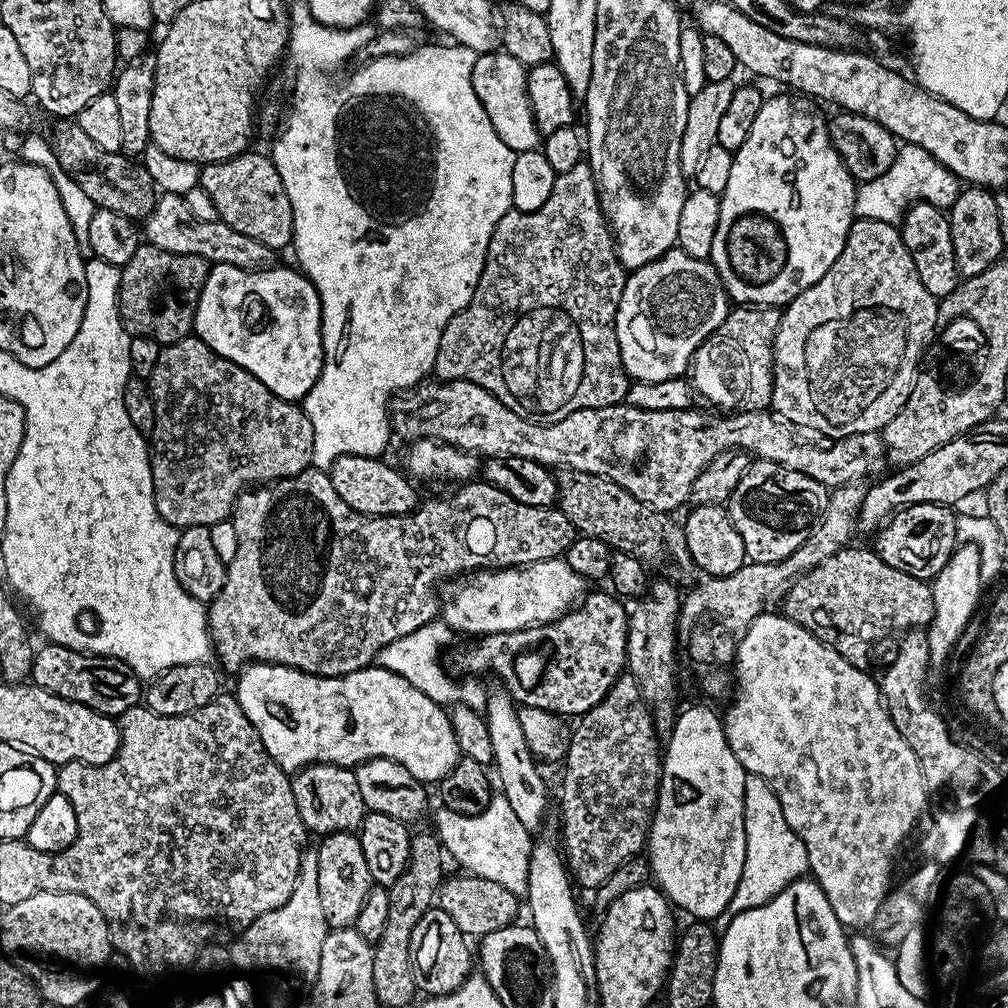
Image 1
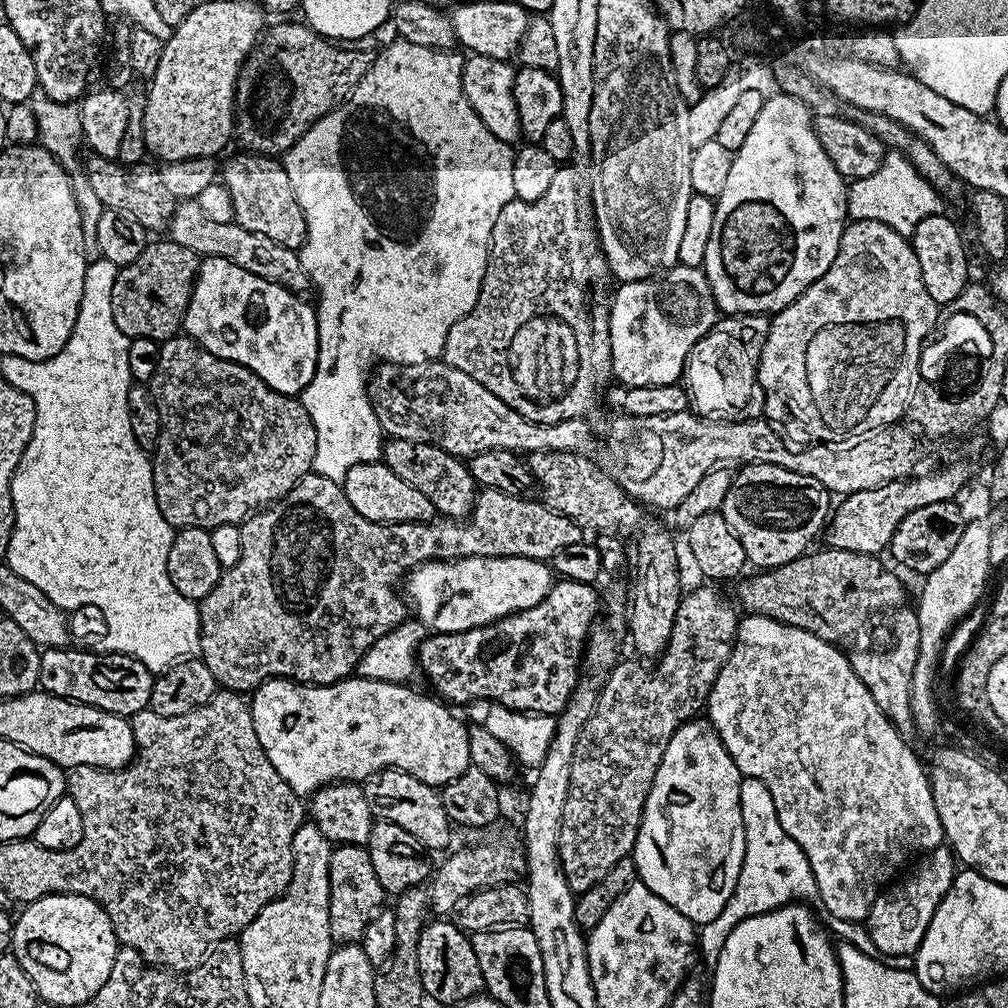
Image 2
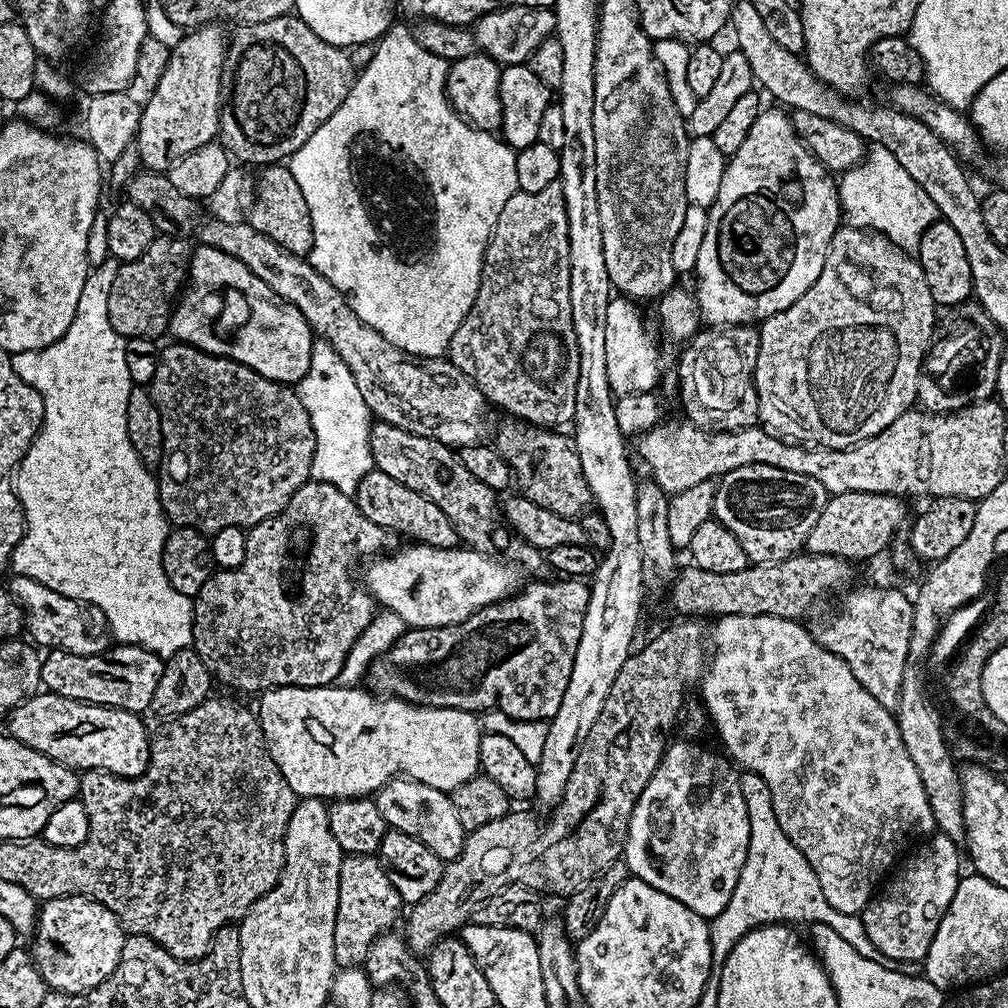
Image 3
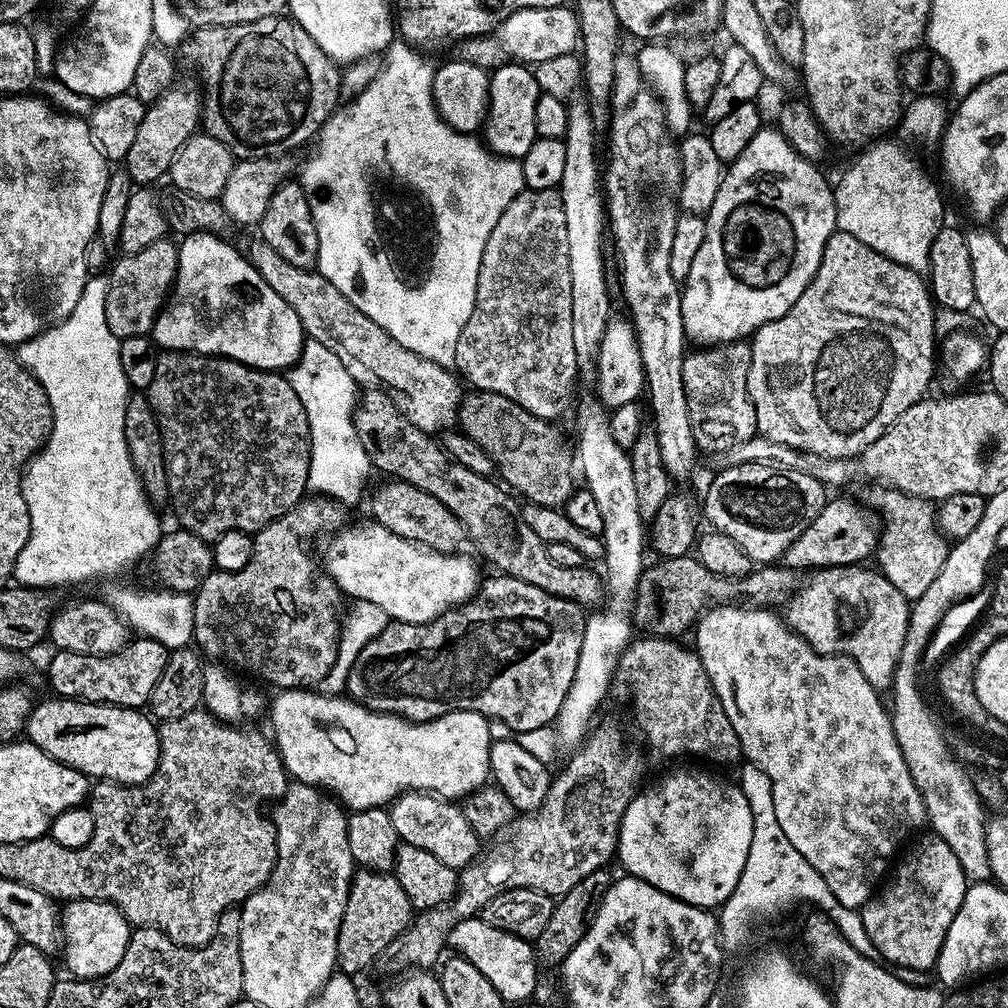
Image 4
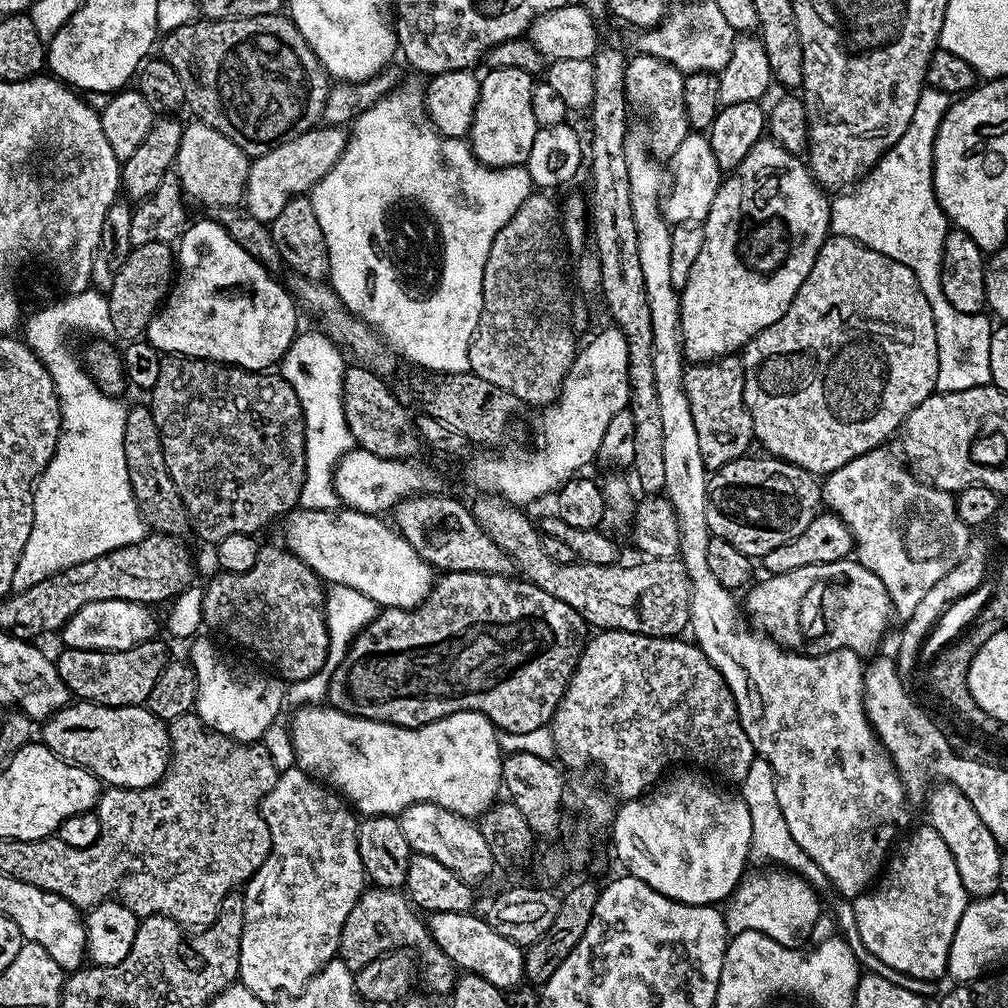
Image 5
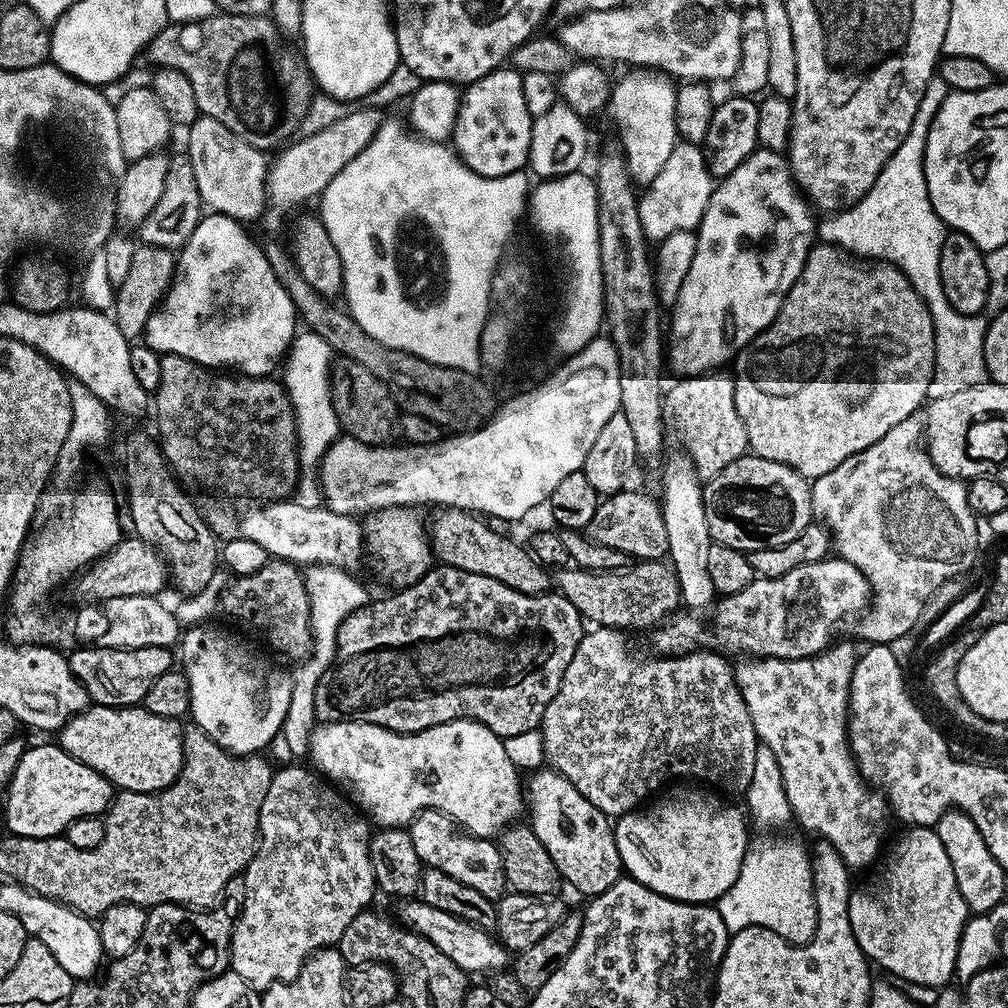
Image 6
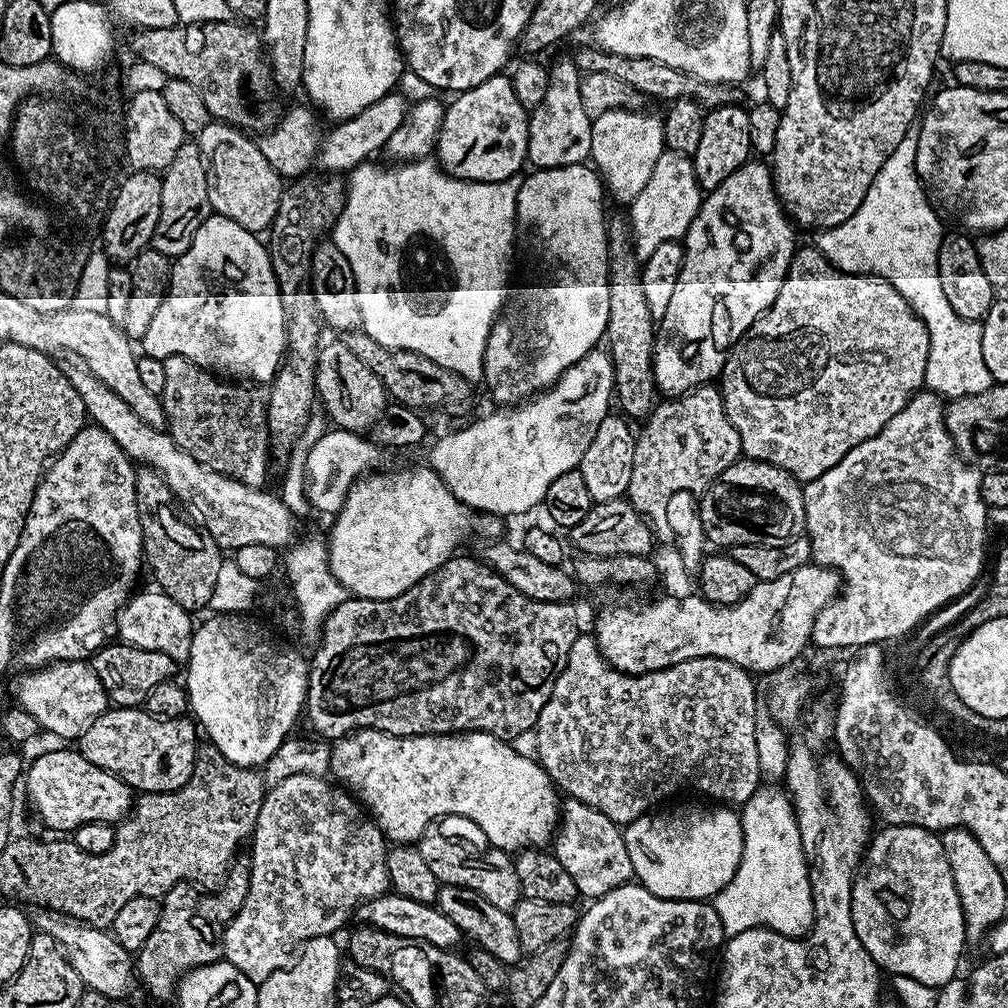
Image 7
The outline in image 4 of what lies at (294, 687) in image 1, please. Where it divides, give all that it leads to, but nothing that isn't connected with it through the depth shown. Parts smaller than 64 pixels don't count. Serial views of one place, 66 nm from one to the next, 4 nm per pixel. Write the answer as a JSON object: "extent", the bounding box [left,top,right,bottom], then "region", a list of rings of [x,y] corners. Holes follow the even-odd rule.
{"extent":[270,690,494,812],"region":[[[284,690],[276,697],[271,697],[270,712],[272,708],[272,732],[276,751],[280,753],[280,760],[284,763],[284,771],[288,773],[293,781],[308,784],[312,788],[318,788],[325,793],[331,794],[345,809],[352,812],[361,812],[367,808],[383,808],[391,805],[392,801],[402,792],[431,792],[433,796],[442,796],[453,802],[476,792],[479,788],[485,787],[490,780],[490,746],[494,739],[491,732],[488,717],[477,712],[451,712],[445,716],[439,716],[433,720],[404,720],[401,716],[389,716],[383,712],[371,712],[363,708],[351,698],[343,695],[326,696],[316,690]]]}

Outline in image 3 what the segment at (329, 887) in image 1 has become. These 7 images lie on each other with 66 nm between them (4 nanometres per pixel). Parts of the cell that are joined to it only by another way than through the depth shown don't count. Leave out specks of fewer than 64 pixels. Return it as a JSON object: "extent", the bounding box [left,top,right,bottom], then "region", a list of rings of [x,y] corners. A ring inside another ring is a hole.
{"extent":[334,855,402,969],"region":[[[345,855],[342,862],[342,874],[338,874],[338,918],[334,918],[334,958],[341,969],[351,968],[367,961],[368,951],[372,949],[372,943],[383,936],[393,927],[396,915],[402,909],[402,901],[398,890],[388,877],[388,871],[384,869],[379,855],[349,856]]]}

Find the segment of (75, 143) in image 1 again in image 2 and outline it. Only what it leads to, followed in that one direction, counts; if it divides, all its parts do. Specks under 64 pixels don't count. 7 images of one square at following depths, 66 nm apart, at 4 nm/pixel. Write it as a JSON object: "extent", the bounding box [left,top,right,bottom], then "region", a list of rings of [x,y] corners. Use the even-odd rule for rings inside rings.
{"extent":[83,154,178,230],"region":[[[92,154],[89,157],[83,161],[85,174],[105,208],[130,214],[149,230],[163,229],[167,225],[178,201],[174,194],[170,194],[170,190],[166,190],[160,172],[155,167],[152,169],[151,163],[125,166],[104,156]]]}

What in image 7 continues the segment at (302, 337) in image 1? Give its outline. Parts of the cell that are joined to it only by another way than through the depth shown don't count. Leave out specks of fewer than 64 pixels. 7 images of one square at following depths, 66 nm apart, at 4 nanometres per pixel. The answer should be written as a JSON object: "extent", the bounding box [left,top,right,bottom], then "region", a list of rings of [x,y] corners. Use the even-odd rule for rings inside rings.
{"extent":[139,215,288,382],"region":[[[209,215],[202,226],[198,226],[194,242],[190,242],[181,256],[175,257],[167,295],[162,306],[158,306],[158,314],[154,314],[150,322],[150,330],[146,330],[139,340],[139,351],[159,360],[165,360],[167,356],[181,356],[199,368],[207,368],[213,374],[240,382],[272,381],[286,355],[288,330],[280,287],[272,269],[272,257],[269,249],[260,245],[260,240],[257,233],[238,226],[238,222],[230,218]]]}

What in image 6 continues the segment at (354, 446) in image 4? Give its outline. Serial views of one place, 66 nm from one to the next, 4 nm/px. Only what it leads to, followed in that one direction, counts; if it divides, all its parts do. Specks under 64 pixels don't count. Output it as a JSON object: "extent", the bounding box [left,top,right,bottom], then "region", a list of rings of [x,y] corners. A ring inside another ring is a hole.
{"extent":[282,346,342,508],"region":[[[327,346],[320,348],[289,347],[286,363],[283,365],[282,383],[292,402],[292,411],[296,413],[296,439],[300,445],[300,477],[296,483],[294,499],[298,506],[319,508],[322,504],[320,491],[320,459],[326,450],[341,435],[342,429],[336,411],[332,409],[332,361],[334,353]]]}

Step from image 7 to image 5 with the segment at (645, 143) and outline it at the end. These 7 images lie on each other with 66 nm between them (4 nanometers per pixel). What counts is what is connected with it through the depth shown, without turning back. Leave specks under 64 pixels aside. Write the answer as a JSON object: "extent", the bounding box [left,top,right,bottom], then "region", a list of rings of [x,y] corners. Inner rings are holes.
{"extent":[624,54,690,162],"region":[[[636,54],[624,66],[624,94],[633,105],[641,104],[648,111],[646,143],[651,155],[661,162],[671,161],[674,150],[682,146],[690,131],[686,106],[682,103],[685,73],[679,72],[662,58]]]}

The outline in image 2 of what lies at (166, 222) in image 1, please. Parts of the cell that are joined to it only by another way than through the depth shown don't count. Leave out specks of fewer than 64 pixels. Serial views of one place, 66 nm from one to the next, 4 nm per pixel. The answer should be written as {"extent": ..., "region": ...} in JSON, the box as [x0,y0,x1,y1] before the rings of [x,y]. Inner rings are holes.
{"extent":[166,199,310,294],"region":[[[197,199],[177,203],[174,214],[166,225],[166,232],[179,246],[189,247],[201,258],[226,258],[226,262],[234,262],[234,266],[242,266],[242,270],[250,270],[250,274],[258,274],[258,278],[266,278],[270,282],[281,284],[291,292],[304,294],[309,291],[310,281],[300,264],[297,249],[278,246],[278,242],[266,238],[266,234],[246,230],[234,222],[214,222],[206,218],[206,214],[202,214]]]}

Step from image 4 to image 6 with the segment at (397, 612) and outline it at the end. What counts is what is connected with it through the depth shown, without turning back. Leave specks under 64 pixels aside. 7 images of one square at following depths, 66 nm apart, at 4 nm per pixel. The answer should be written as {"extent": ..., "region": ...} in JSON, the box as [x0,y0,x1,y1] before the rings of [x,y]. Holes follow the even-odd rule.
{"extent":[206,498,365,570],"region":[[[292,498],[249,508],[252,509],[248,512],[248,524],[240,524],[237,528],[226,509],[212,508],[206,512],[208,527],[220,538],[232,533],[242,538],[250,538],[250,542],[258,542],[258,546],[262,546],[262,550],[266,550],[269,557],[288,560],[297,566],[330,564],[339,569],[352,570],[360,560],[360,551],[365,551],[365,531],[361,521],[355,516],[331,512],[326,506],[298,506]]]}

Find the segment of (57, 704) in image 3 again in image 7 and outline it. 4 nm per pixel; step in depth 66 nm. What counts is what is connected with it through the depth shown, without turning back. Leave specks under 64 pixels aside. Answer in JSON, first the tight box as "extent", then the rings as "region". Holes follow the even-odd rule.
{"extent":[78,706,198,793],"region":[[[112,706],[79,736],[78,750],[94,762],[94,766],[113,772],[137,793],[173,792],[186,786],[194,770],[198,747],[196,732],[198,736],[197,725],[184,716],[160,720],[140,706]]]}

